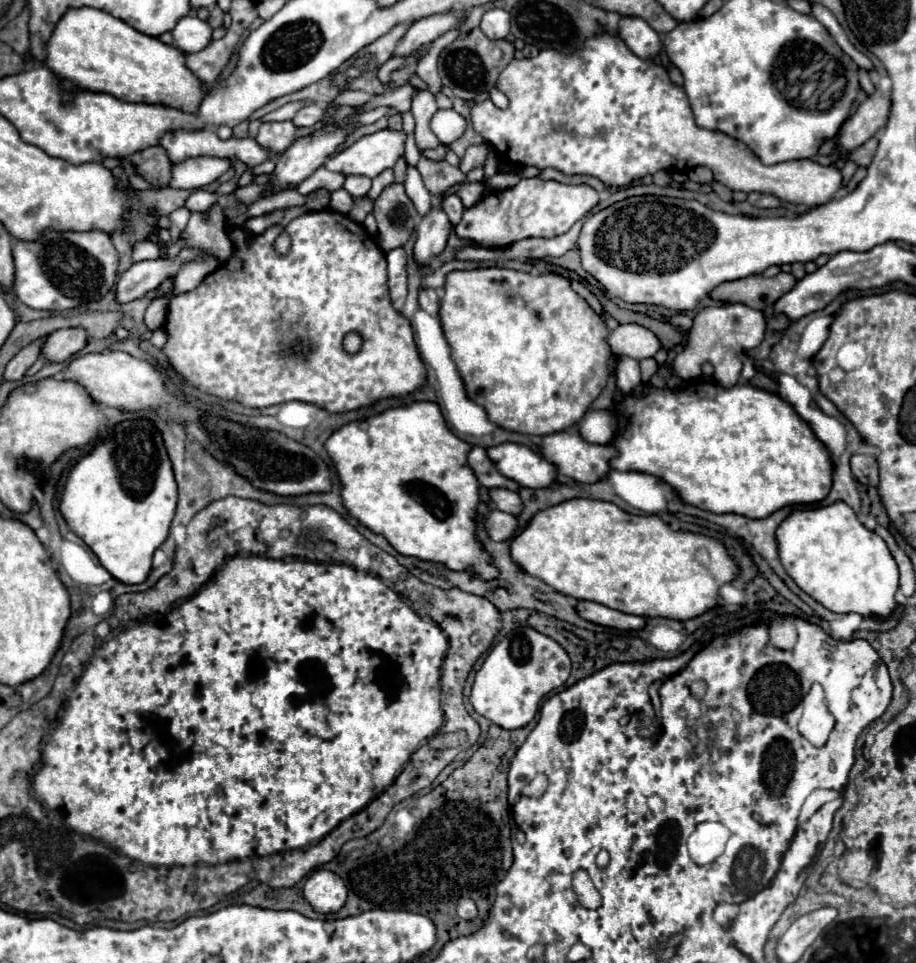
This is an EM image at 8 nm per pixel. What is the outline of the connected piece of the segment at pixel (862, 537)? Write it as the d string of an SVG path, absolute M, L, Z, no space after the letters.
M835 502L813 510L795 510L777 528L777 542L779 558L787 574L827 610L887 620L897 608L897 562L887 544L875 532L867 530L847 504Z

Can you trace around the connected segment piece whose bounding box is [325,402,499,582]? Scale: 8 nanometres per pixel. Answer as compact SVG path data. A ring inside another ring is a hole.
M413 402L361 422L341 426L325 442L343 482L343 502L353 518L383 534L403 556L477 574L489 582L499 576L491 554L475 536L479 482L465 456L471 446L451 434L435 402Z

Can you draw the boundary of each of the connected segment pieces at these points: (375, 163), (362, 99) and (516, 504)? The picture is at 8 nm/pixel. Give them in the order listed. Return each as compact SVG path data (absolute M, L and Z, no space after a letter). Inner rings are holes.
M379 130L375 134L363 136L343 152L327 158L325 168L347 176L367 176L375 178L383 170L393 168L399 156L403 156L403 132Z
M343 92L343 94L339 94L331 104L341 104L341 106L355 106L355 108L359 108L359 106L363 106L365 102L369 102L373 98L373 94L369 94L369 92Z
M495 488L495 490L491 490L491 498L493 498L497 510L501 510L501 512L517 516L523 510L523 500L519 500L517 492L511 492L505 488Z

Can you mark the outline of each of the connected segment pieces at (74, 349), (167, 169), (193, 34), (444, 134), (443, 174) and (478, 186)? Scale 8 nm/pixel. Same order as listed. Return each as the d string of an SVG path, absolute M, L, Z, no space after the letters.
M83 328L55 330L43 342L41 356L45 356L47 362L65 362L71 356L75 356L81 348L85 348L85 344L87 344L87 334Z
M149 146L131 154L131 164L137 174L155 188L167 188L171 182L171 162L161 146Z
M183 16L171 34L175 38L175 46L179 50L183 50L185 54L187 52L201 52L213 40L213 36L211 36L213 28L197 16Z
M437 110L437 114L431 118L431 132L445 146L455 142L457 138L461 138L465 134L467 126L469 126L469 122L455 110Z
M421 156L417 170L425 182L425 188L437 198L441 198L457 182L465 180L465 174L459 168L447 164L445 160L443 162L431 162L431 160Z
M463 182L457 190L457 196L463 200L465 208L471 208L485 192L485 186L481 182Z

